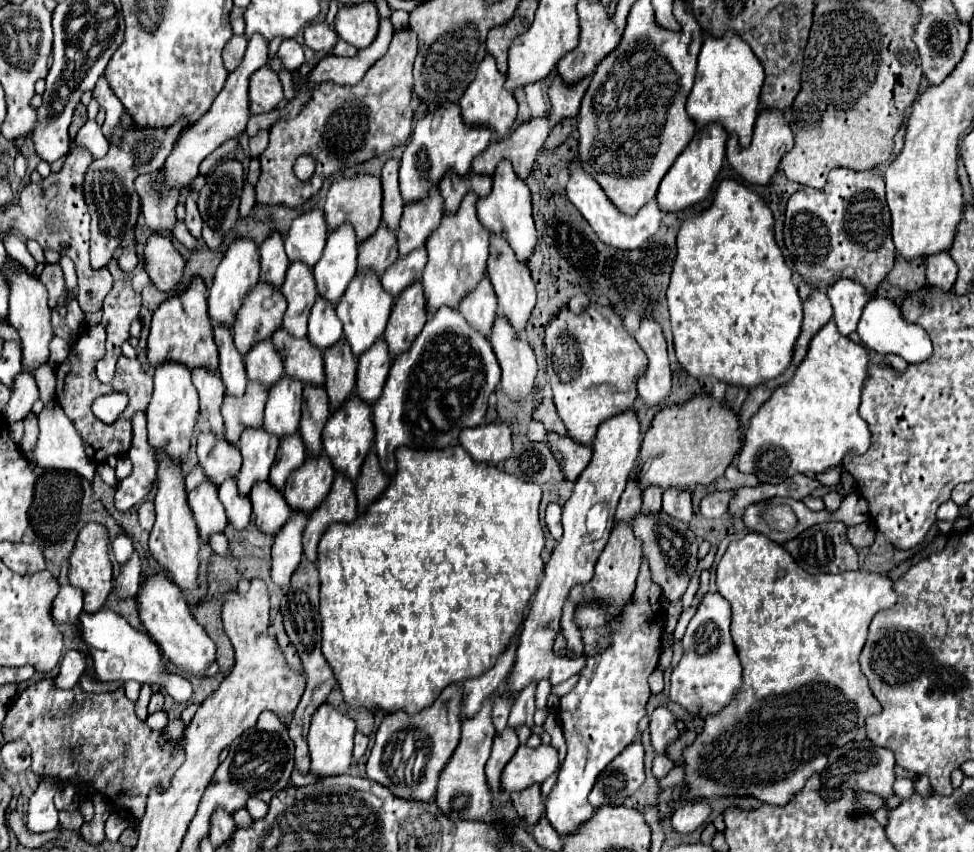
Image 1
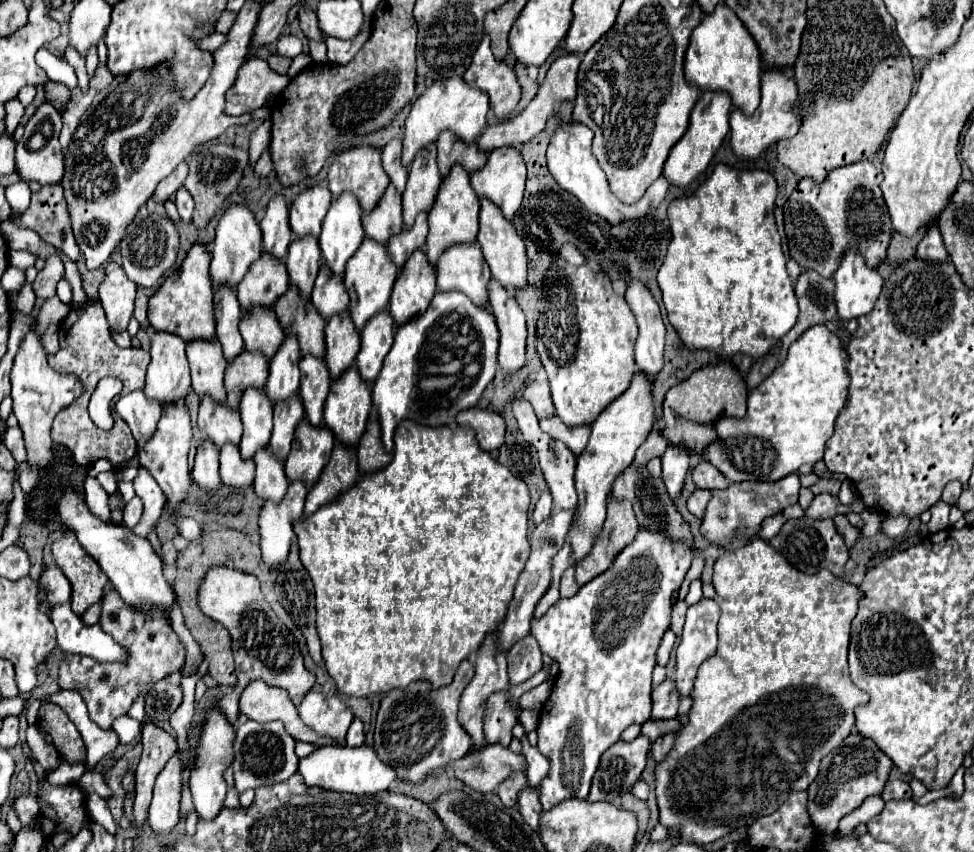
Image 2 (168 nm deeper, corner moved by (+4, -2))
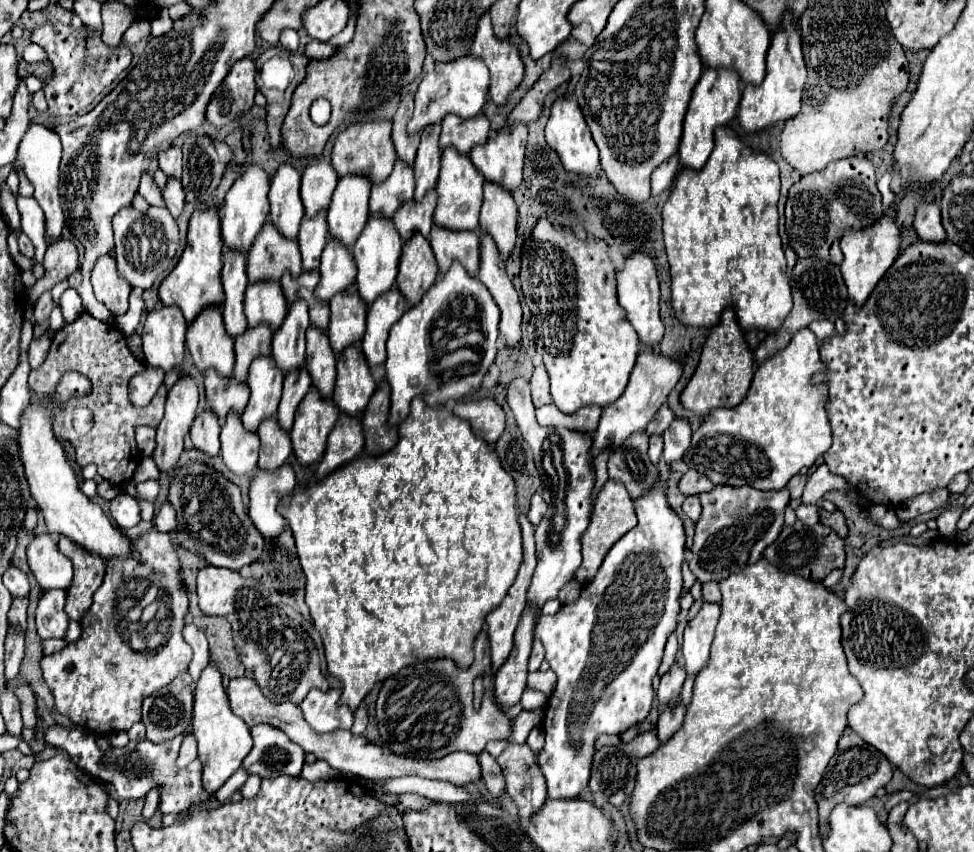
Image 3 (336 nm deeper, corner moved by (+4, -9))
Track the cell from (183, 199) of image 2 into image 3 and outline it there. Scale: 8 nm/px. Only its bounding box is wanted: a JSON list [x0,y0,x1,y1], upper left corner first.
[161,179,185,217]

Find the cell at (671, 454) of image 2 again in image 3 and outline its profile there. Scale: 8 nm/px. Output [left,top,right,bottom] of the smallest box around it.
[663,417,691,463]

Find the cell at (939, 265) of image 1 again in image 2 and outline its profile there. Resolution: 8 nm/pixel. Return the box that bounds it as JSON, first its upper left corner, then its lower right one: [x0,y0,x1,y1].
[917,226,949,262]

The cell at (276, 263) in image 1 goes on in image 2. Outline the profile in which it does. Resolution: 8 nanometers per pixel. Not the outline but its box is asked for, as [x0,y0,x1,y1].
[261,196,291,260]

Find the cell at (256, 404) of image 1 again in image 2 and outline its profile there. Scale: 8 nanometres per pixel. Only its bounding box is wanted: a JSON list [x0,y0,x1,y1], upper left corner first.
[225,352,269,410]

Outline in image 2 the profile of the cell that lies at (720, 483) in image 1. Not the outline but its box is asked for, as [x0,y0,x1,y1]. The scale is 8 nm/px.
[693,460,731,490]

